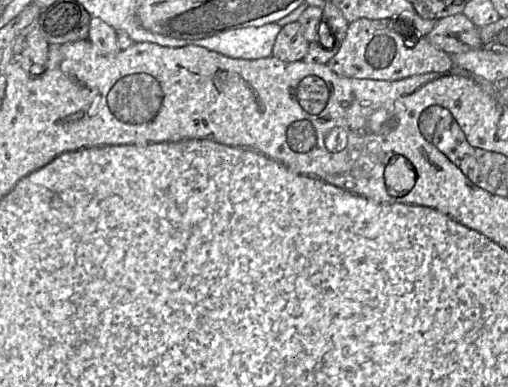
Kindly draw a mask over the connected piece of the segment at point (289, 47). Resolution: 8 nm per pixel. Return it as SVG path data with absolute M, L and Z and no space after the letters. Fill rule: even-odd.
M296 20L281 28L273 46L272 56L282 61L302 60L309 44L301 32L300 23Z

